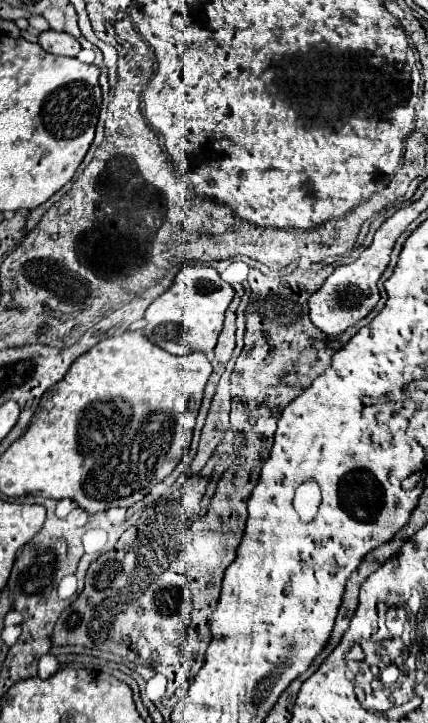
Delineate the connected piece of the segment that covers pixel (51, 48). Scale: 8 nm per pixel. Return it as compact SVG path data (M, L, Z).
M53 29L43 31L39 35L39 45L47 53L53 53L53 55L71 55L71 57L75 57L81 51L81 45L73 35L65 33L65 31L59 33L59 31L53 31Z

